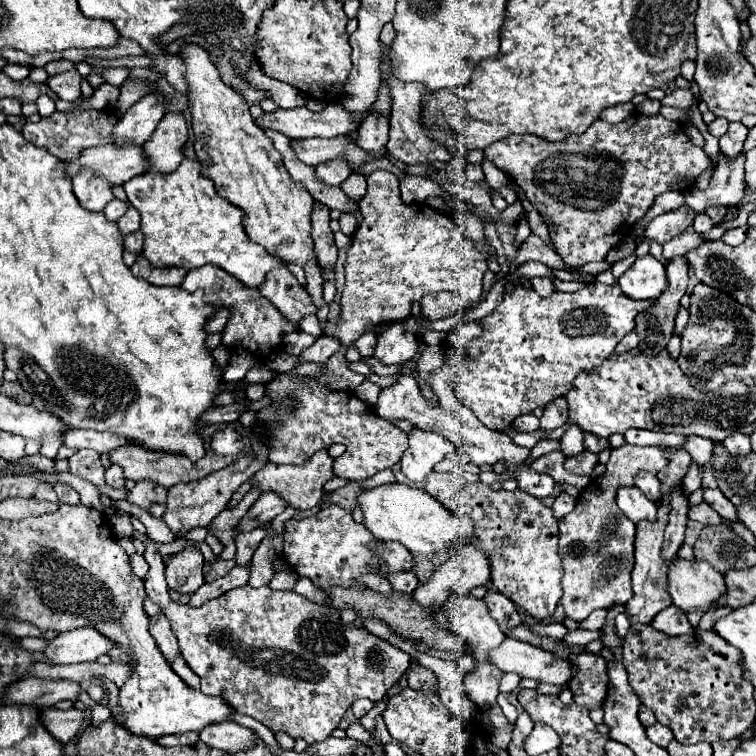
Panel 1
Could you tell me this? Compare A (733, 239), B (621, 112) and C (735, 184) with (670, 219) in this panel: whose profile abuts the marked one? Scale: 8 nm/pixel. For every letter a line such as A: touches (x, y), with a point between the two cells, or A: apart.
A: apart
B: apart
C: touches (689, 210)

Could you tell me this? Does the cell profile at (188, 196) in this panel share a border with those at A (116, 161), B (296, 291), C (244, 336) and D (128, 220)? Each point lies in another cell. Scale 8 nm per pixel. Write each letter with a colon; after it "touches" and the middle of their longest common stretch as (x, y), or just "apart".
A: touches (134, 176)
B: touches (266, 273)
C: touches (224, 271)
D: touches (138, 213)

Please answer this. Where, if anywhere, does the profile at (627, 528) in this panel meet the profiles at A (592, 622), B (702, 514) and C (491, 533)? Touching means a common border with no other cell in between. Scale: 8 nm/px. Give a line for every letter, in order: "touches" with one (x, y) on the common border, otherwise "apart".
A: touches (590, 613)
B: apart
C: touches (561, 560)

